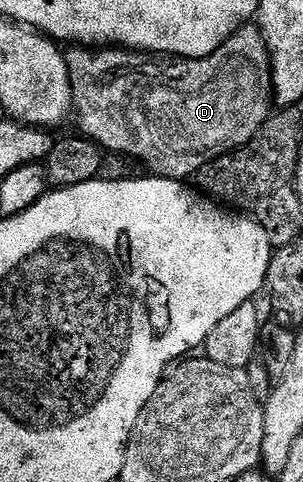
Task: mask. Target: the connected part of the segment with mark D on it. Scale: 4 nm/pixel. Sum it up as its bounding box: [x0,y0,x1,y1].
[66,24,273,180]

